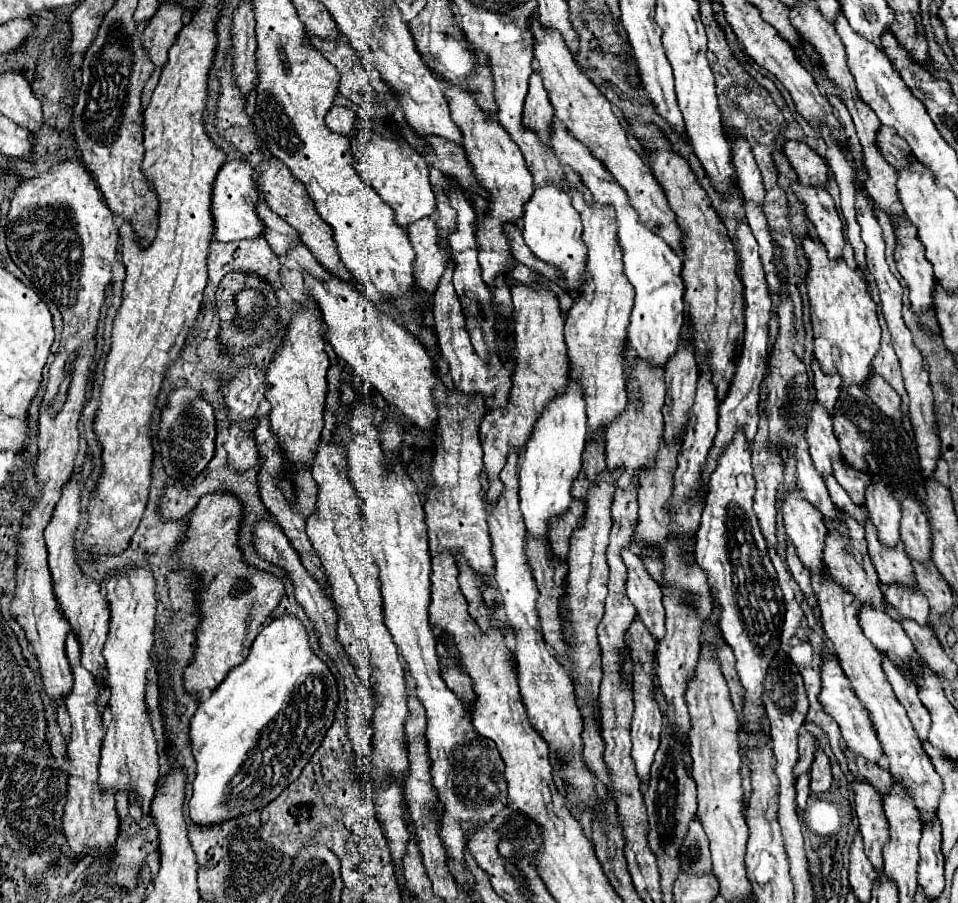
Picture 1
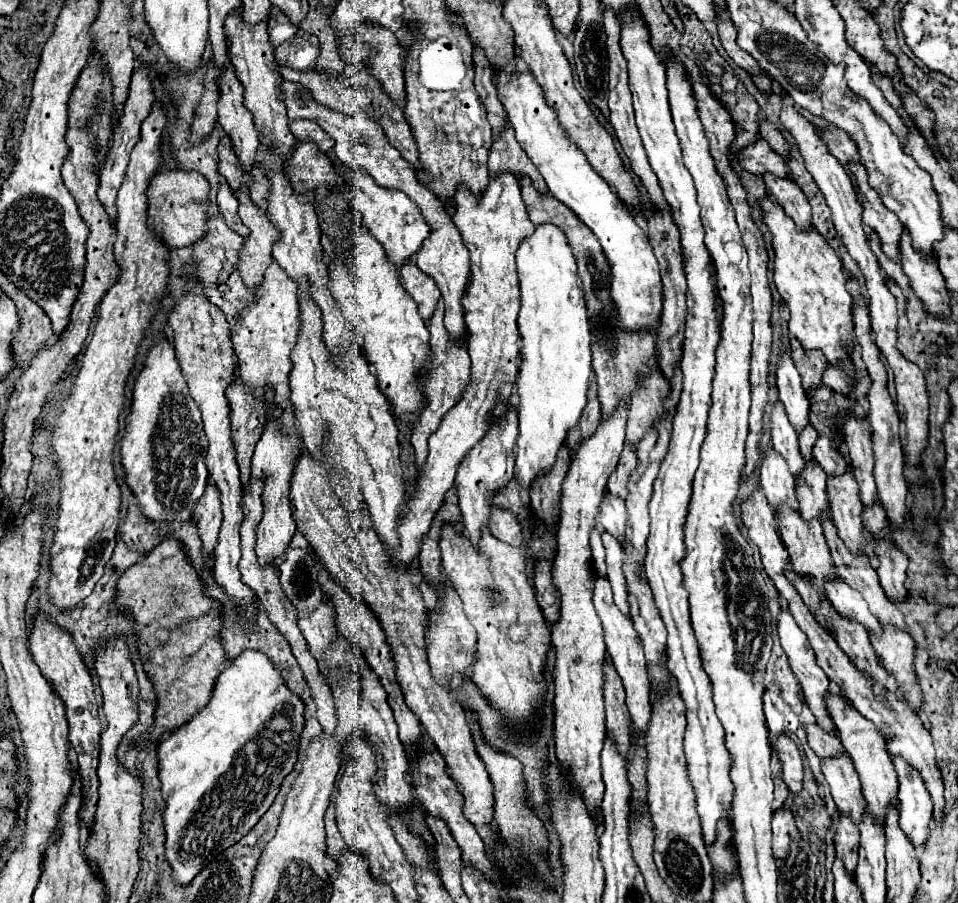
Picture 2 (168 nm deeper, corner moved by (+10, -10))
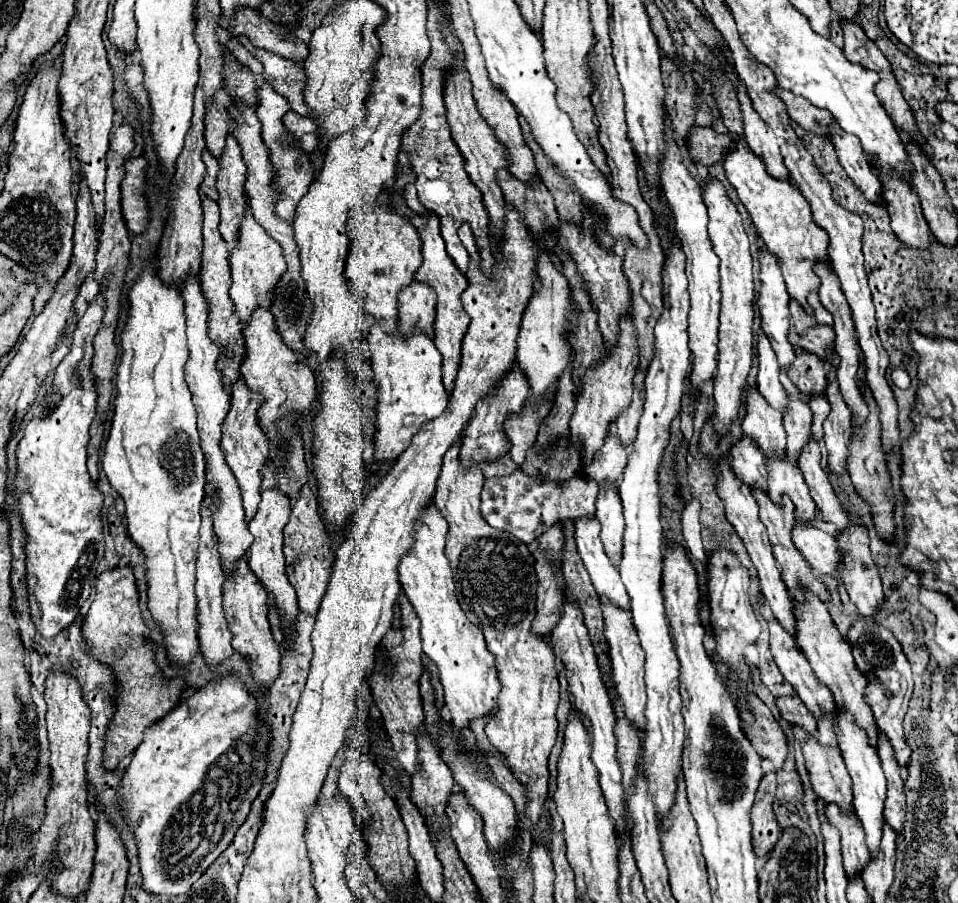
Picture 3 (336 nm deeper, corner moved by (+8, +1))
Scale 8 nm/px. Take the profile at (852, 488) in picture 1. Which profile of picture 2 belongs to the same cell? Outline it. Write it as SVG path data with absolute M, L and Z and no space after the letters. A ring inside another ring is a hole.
M819 436L813 446L813 458L819 462L819 466L829 474L835 476L837 472L845 470L845 460L841 454L833 448L833 440L829 436Z

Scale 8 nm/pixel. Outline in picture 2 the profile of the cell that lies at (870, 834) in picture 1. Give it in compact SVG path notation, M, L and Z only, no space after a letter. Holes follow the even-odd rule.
M843 752L833 758L823 758L821 770L831 788L831 796L835 800L837 808L841 812L849 812L849 816L853 816L853 822L859 824L865 802L863 802L863 794L861 794L859 774L857 774L849 754Z

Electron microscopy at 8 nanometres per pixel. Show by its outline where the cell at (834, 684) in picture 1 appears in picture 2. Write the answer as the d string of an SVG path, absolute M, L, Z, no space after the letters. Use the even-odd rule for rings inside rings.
M781 608L779 616L777 616L777 630L779 630L779 640L781 640L781 648L785 650L787 658L789 658L789 666L793 670L793 674L799 678L799 684L801 684L801 690L803 690L803 696L805 696L805 702L809 706L809 710L813 712L817 724L823 728L823 730L829 730L825 728L825 724L831 724L833 720L829 718L827 714L827 708L825 708L825 692L829 690L829 678L825 676L825 672L821 672L821 668L817 666L815 662L815 656L813 656L813 650L809 648L809 642L807 642L807 636L799 630L799 626L795 624L791 612L787 608Z

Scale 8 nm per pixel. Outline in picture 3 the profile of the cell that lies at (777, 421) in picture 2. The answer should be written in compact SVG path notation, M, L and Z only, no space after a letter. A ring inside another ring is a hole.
M759 331L757 355L759 355L759 375L757 375L759 393L767 399L767 403L773 409L777 409L779 413L785 413L787 405L789 405L789 397L787 397L783 385L779 383L779 363L777 363L775 351L771 349L771 343L763 331Z

